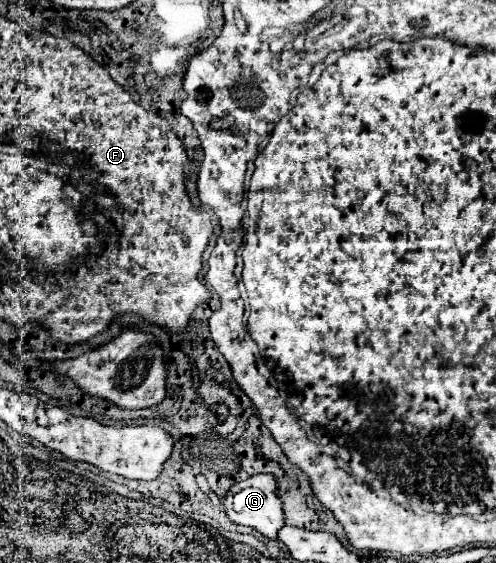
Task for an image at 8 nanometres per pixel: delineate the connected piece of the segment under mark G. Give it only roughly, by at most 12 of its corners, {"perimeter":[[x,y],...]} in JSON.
{"perimeter":[[272,474],[236,482],[228,518],[270,540],[284,526]]}

